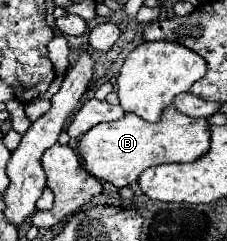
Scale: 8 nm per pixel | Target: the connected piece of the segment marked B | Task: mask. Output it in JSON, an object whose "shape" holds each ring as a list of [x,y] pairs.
{"shape":[[[168,107],[164,109],[162,117],[158,123],[148,123],[142,117],[134,115],[134,113],[126,113],[120,121],[112,121],[112,123],[100,123],[94,129],[90,129],[78,143],[80,155],[84,159],[84,163],[88,163],[88,173],[92,173],[98,179],[104,179],[112,185],[126,187],[130,183],[134,183],[142,171],[146,171],[148,167],[154,165],[162,165],[162,163],[192,163],[198,157],[206,155],[210,151],[210,123],[206,117],[188,117],[184,113],[180,113],[176,107]]]}

